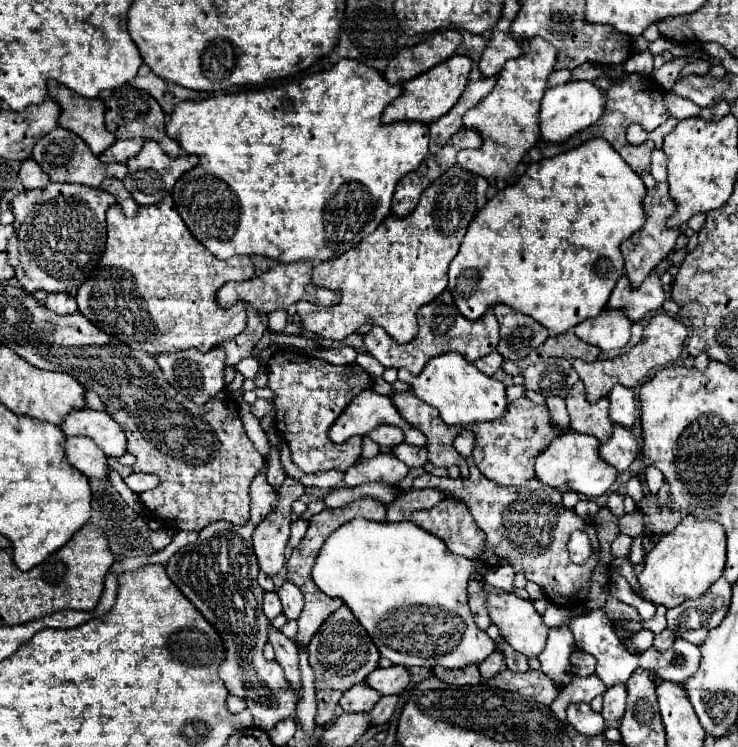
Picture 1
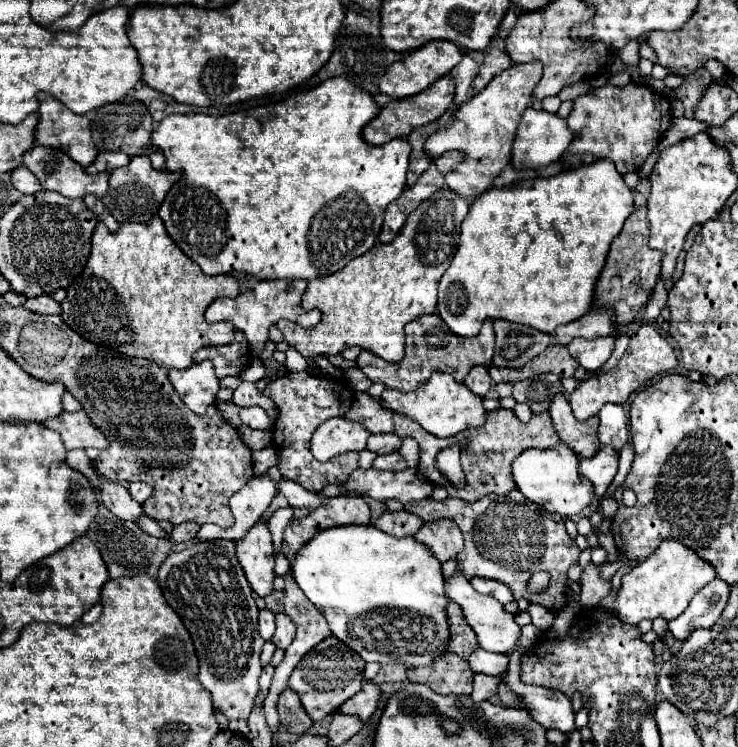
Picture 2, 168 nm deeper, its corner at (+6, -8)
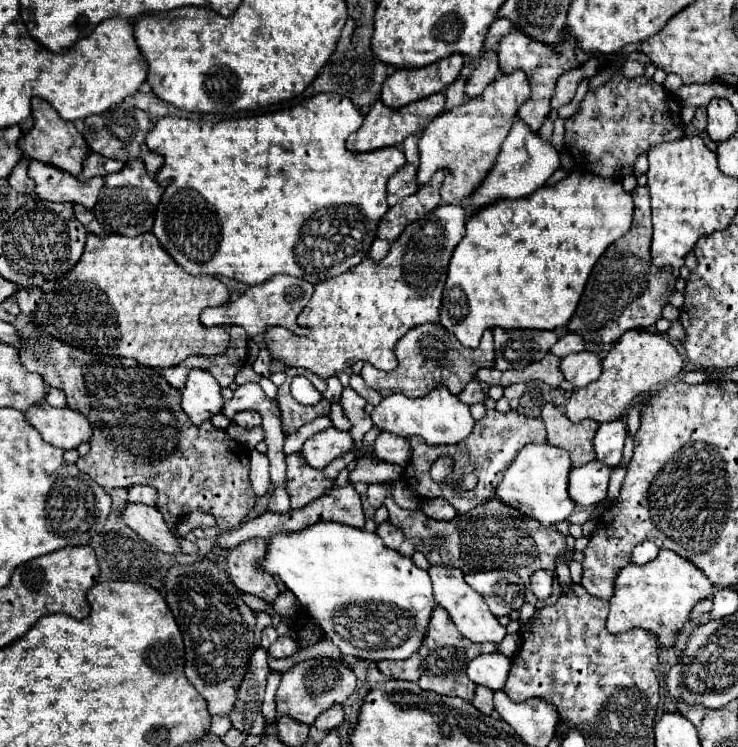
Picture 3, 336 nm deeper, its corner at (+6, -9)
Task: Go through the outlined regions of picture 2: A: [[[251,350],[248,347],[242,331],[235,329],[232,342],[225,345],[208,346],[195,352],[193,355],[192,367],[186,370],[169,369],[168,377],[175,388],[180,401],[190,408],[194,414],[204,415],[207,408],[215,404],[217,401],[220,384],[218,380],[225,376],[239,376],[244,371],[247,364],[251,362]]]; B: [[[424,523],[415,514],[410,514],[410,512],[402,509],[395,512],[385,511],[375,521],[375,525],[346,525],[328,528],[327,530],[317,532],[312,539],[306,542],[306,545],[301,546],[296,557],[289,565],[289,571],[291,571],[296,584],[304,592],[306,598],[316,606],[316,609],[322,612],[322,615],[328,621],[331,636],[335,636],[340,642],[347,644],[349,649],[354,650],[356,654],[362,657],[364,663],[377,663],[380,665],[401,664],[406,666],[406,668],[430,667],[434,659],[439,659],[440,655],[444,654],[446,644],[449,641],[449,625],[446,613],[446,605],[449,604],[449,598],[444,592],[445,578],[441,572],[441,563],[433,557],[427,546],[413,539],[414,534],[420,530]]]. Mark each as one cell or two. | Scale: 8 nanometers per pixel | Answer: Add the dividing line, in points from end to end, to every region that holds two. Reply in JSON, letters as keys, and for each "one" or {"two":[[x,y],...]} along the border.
{"A":{"two":[[193,363],[207,359],[212,364],[215,375],[219,378]]},"B":{"two":[[375,524],[381,531],[385,531],[395,537],[404,537],[406,535],[412,537]]}}

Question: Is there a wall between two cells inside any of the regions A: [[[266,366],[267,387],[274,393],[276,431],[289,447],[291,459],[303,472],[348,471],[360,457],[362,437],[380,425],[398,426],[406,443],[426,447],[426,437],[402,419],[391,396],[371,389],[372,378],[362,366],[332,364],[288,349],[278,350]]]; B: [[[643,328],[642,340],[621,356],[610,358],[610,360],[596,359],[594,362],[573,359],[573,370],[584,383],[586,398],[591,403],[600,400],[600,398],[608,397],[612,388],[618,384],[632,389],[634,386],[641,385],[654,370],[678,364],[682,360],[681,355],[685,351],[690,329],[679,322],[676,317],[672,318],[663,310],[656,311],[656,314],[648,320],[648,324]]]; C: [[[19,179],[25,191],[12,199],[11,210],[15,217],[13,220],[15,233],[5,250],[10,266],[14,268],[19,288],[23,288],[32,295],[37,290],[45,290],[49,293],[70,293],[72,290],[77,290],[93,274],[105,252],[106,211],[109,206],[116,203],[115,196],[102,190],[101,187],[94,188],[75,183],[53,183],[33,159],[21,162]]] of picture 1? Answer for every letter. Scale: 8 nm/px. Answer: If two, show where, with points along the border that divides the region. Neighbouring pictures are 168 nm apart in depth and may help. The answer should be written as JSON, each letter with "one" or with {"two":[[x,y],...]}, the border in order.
{"A":{"two":[[370,389],[362,389],[328,430],[332,442],[343,442],[354,434],[361,437]]},"B":"one","C":{"two":[[51,181],[46,187],[25,190]]}}

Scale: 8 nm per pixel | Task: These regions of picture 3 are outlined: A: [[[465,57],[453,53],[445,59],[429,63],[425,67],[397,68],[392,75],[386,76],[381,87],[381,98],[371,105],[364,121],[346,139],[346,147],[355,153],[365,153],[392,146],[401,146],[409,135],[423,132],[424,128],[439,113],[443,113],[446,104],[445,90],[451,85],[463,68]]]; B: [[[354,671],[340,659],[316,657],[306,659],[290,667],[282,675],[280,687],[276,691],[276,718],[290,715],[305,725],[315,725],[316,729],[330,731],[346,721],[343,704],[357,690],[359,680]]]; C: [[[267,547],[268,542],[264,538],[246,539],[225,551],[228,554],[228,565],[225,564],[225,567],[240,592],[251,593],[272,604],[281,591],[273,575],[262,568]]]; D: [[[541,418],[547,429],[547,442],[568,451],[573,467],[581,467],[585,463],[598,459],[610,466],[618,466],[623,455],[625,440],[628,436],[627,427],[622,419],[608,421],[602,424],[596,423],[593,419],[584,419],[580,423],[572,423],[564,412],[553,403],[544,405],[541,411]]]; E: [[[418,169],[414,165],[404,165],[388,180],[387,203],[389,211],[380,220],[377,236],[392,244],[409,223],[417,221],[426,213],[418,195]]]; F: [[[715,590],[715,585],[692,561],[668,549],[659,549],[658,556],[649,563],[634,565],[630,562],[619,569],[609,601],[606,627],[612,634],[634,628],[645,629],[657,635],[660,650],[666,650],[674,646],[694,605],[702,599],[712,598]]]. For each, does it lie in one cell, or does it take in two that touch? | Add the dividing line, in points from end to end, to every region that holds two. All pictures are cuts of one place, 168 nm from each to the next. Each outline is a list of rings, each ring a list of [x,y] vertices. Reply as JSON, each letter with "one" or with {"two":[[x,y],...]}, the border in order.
{"A":{"two":[[444,92],[433,92],[397,108],[387,106],[380,98]]},"B":{"two":[[342,704],[333,704],[326,708],[315,719],[313,724]]},"C":"one","D":{"two":[[599,424],[592,440],[595,457]]},"E":{"two":[[414,194],[407,195],[389,208]]},"F":"one"}

